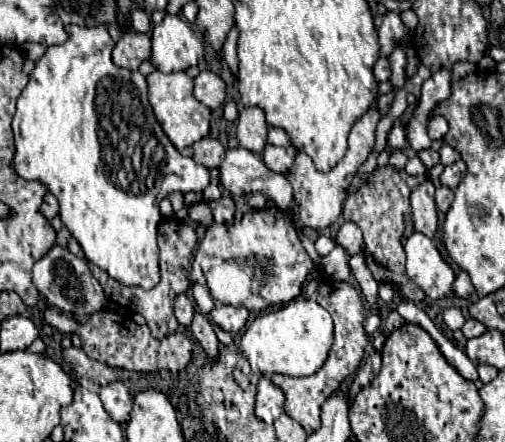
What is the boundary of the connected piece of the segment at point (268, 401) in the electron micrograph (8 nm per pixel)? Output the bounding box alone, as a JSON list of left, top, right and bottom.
[255,377,285,423]

